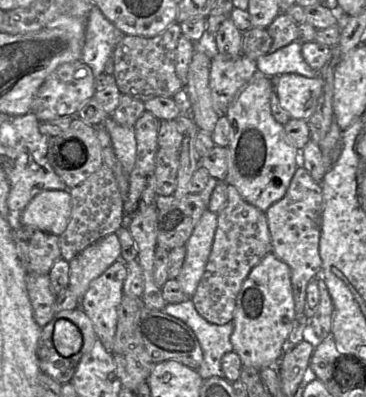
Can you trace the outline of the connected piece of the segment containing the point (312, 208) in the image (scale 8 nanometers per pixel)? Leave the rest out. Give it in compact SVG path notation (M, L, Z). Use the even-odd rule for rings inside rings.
M297 167L285 195L273 203L265 212L272 253L291 269L291 285L295 304L295 315L306 315L306 289L308 283L322 274L319 254L323 212L321 184L313 180L304 167Z

